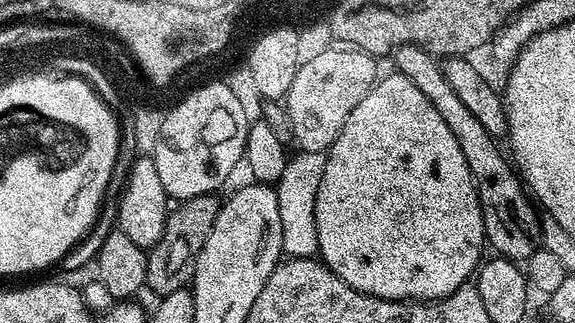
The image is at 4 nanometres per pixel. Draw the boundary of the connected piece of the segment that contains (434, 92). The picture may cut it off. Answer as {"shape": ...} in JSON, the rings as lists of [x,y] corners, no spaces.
{"shape":[[[411,42],[405,43],[393,51],[391,61],[397,66],[394,67],[396,74],[407,77],[407,81],[411,81],[411,85],[415,85],[415,89],[419,89],[419,93],[423,93],[423,97],[427,97],[431,105],[435,105],[435,113],[443,117],[447,129],[451,129],[451,137],[459,141],[459,149],[463,149],[463,161],[467,161],[469,171],[473,174],[477,197],[481,201],[488,246],[494,247],[498,256],[514,261],[528,261],[539,247],[541,219],[537,215],[538,208],[523,190],[518,172],[506,156],[506,160],[501,156],[501,151],[497,148],[498,140],[487,133],[479,117],[475,117],[475,113],[471,113],[471,109],[467,109],[467,105],[459,101],[459,93],[451,89],[451,81],[447,81],[442,66],[423,47]]]}

